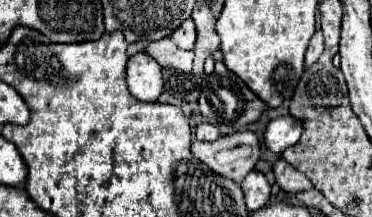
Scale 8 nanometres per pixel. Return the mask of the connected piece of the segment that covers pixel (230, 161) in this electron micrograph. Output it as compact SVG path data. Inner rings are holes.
M235 132L213 142L191 142L191 152L219 176L235 180L237 184L255 168L261 146L255 132Z

